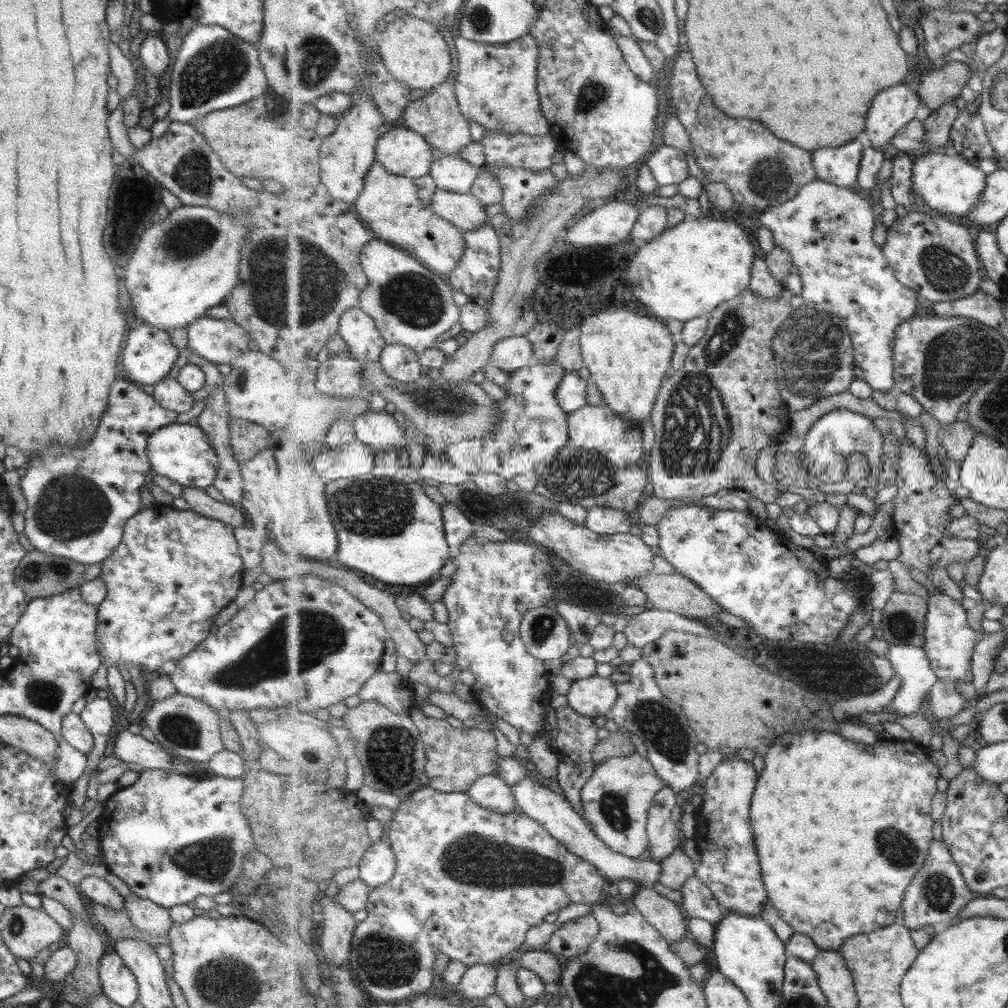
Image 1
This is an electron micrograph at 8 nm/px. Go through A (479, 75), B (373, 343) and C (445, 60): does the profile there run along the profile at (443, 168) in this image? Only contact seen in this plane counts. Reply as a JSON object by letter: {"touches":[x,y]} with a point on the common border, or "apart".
{"A":"apart","B":"apart","C":"apart"}

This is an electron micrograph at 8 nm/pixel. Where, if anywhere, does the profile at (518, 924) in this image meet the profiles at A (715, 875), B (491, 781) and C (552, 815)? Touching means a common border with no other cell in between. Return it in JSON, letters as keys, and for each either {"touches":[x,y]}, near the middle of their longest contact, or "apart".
{"A":"apart","B":{"touches":[489,808]},"C":{"touches":[562,841]}}

